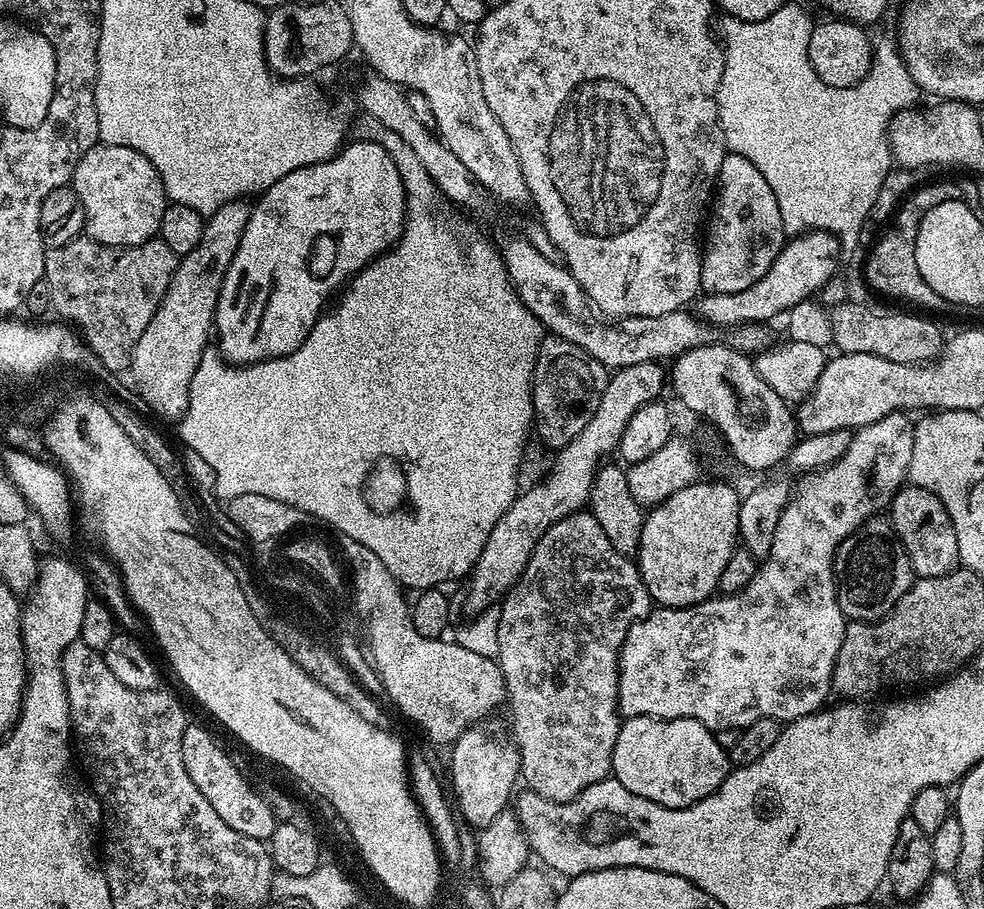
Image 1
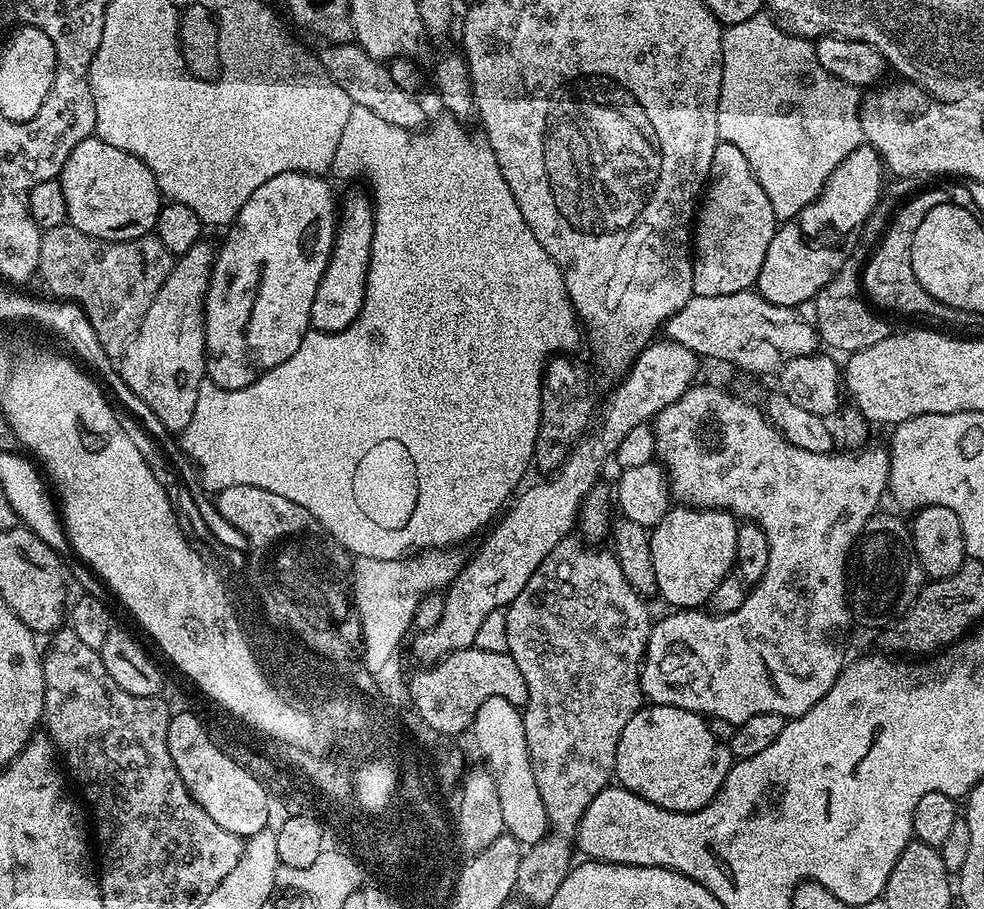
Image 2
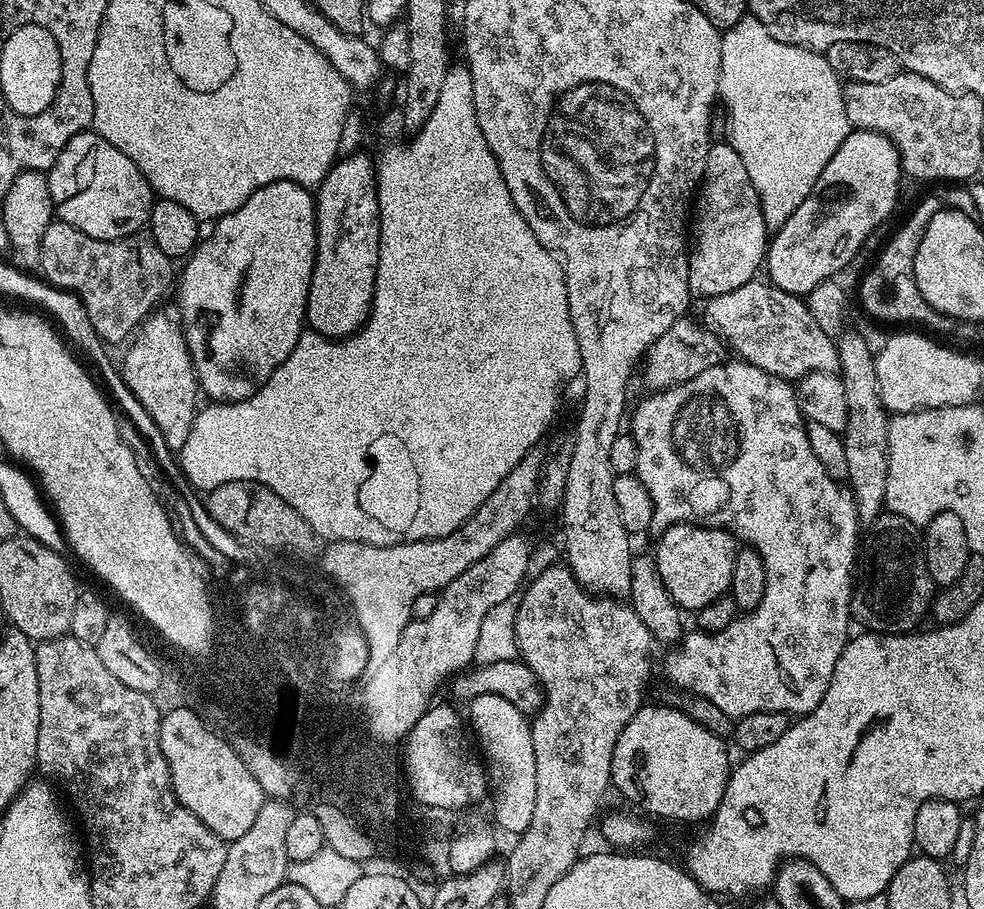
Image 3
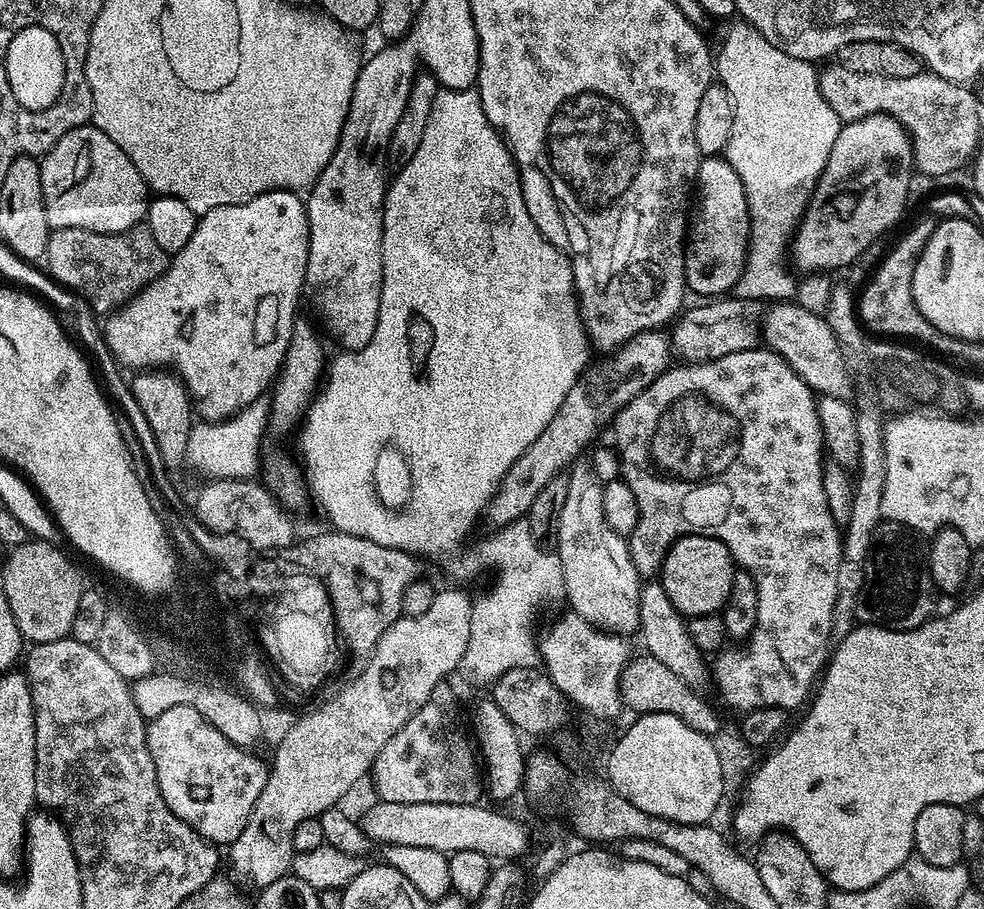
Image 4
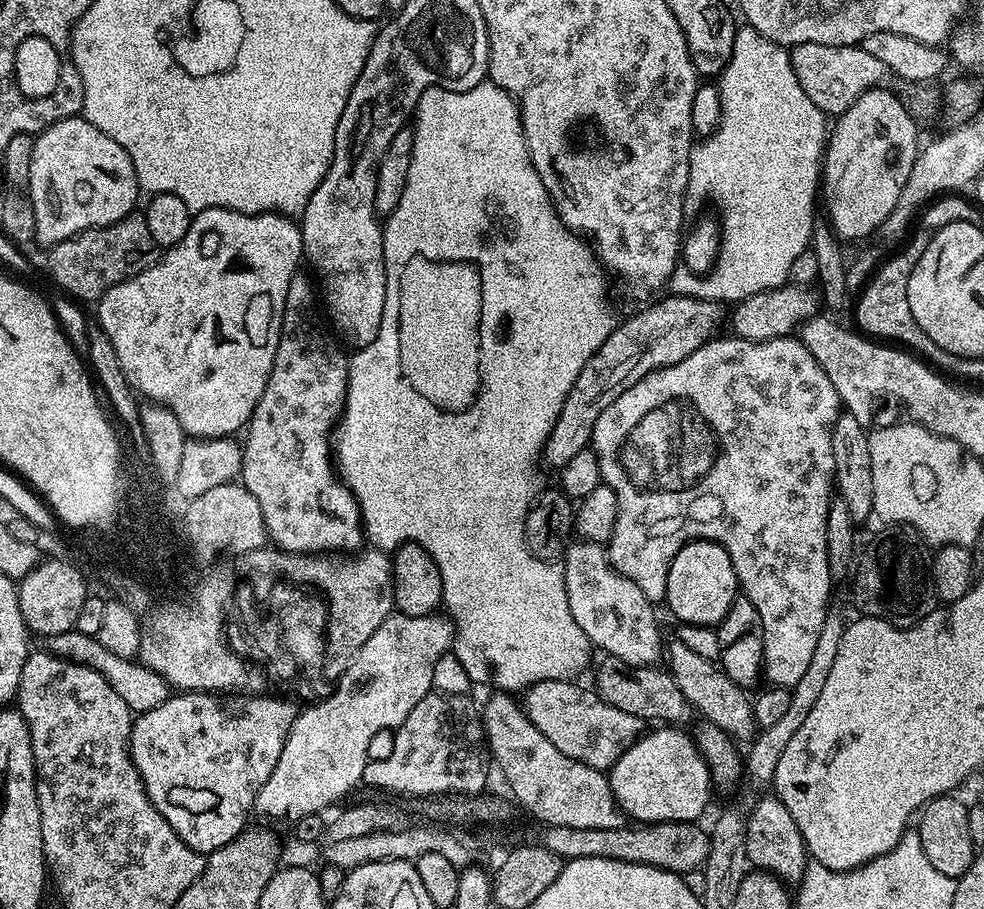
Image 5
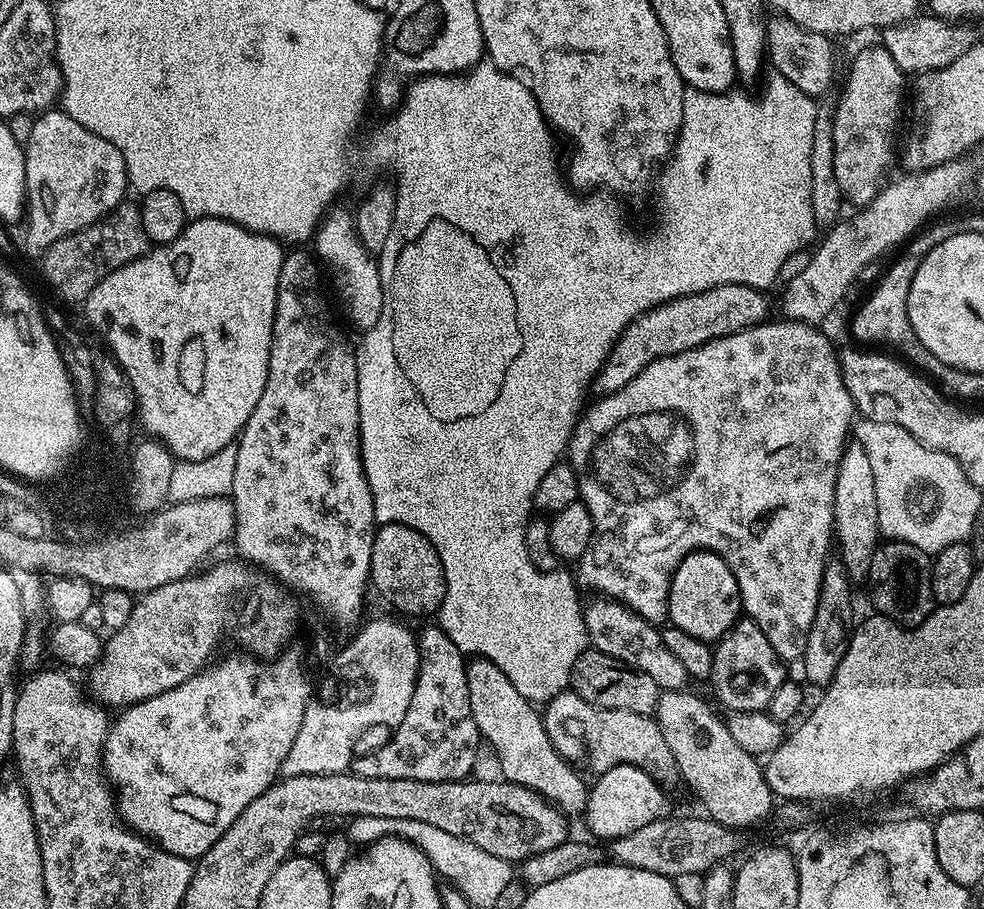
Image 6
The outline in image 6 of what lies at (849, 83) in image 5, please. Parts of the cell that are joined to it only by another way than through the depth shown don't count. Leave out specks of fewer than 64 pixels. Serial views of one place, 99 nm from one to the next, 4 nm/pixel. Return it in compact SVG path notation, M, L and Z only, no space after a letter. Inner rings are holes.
M779 14L768 20L767 51L770 53L770 64L775 75L786 78L798 86L808 96L813 98L827 97L832 83L836 80L836 48L829 37L817 32L807 32L790 18Z

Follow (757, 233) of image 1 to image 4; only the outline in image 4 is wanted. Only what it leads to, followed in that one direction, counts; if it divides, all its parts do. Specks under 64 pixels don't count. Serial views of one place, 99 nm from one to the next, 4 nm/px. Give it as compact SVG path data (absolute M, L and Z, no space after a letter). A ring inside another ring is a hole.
M720 154L701 159L694 188L700 209L694 212L690 243L684 249L684 283L689 293L697 292L700 298L720 298L735 289L744 273L748 235L752 232L746 190L734 166Z

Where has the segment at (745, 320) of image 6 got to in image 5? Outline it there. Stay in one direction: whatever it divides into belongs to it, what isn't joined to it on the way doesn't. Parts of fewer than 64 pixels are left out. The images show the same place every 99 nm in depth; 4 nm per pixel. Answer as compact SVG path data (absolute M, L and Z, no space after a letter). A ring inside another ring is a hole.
M671 294L665 296L665 300L657 299L652 302L657 302L657 304L649 303L644 306L649 306L649 308L634 313L629 320L624 320L621 324L619 321L606 338L606 342L602 342L602 346L596 351L594 358L590 358L590 362L586 362L586 366L582 366L582 374L578 374L578 382L574 382L574 386L570 386L570 394L566 394L566 402L562 402L558 422L554 424L554 430L550 432L550 438L544 444L542 460L545 465L548 463L553 470L564 468L566 462L570 462L570 458L574 458L574 454L578 454L591 445L594 422L598 422L598 414L602 414L602 410L606 410L606 406L610 406L610 402L614 402L620 395L626 394L626 390L630 390L630 386L634 386L634 382L646 378L646 374L656 372L659 368L674 366L678 362L682 362L682 358L694 354L694 350L698 350L713 339L715 332L712 331L719 326L723 316L725 319L726 308L724 312L725 305L721 301L699 300L693 296Z

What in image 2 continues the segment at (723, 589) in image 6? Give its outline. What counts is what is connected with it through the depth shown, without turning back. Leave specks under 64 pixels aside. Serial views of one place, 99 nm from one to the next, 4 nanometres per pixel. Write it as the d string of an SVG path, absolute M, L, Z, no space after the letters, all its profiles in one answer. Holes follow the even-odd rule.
M687 506L669 507L662 522L658 522L650 532L650 552L659 599L676 608L707 605L710 594L714 594L714 586L718 586L718 582L733 571L737 527L737 517L730 512Z

